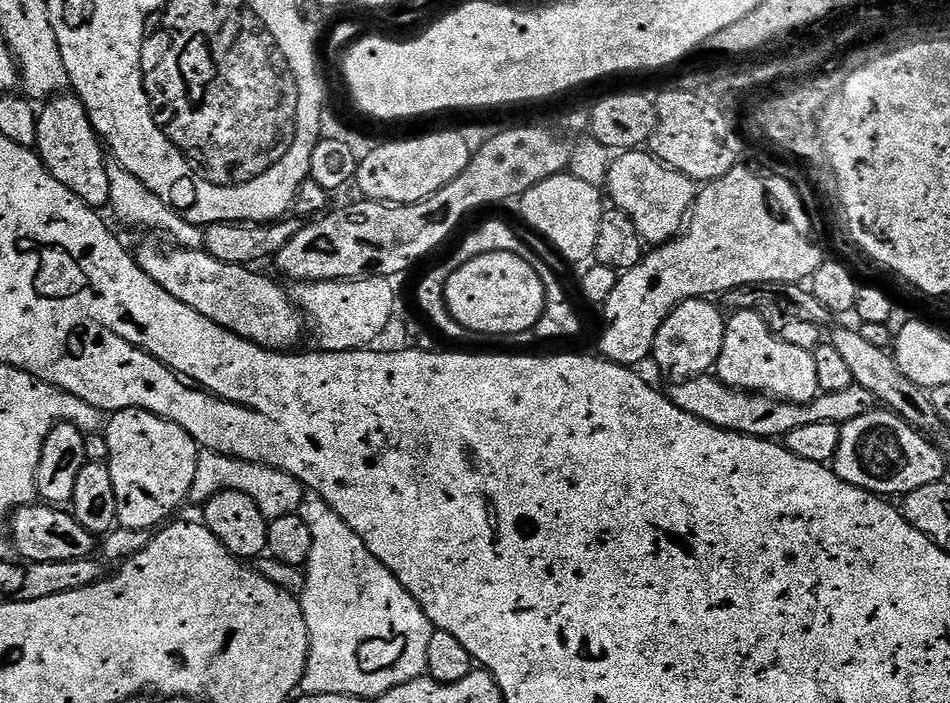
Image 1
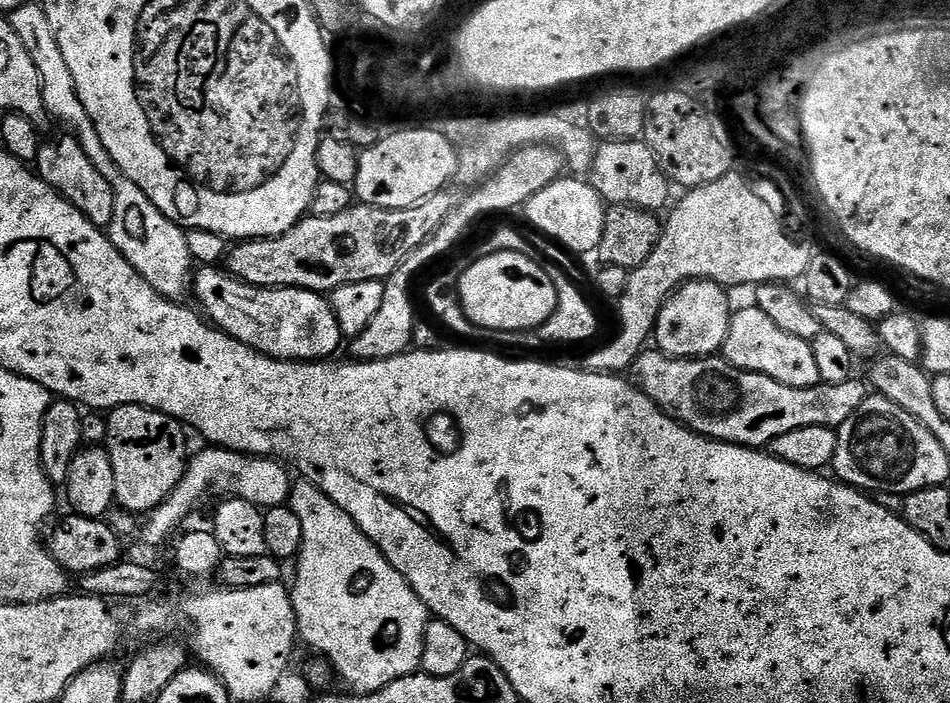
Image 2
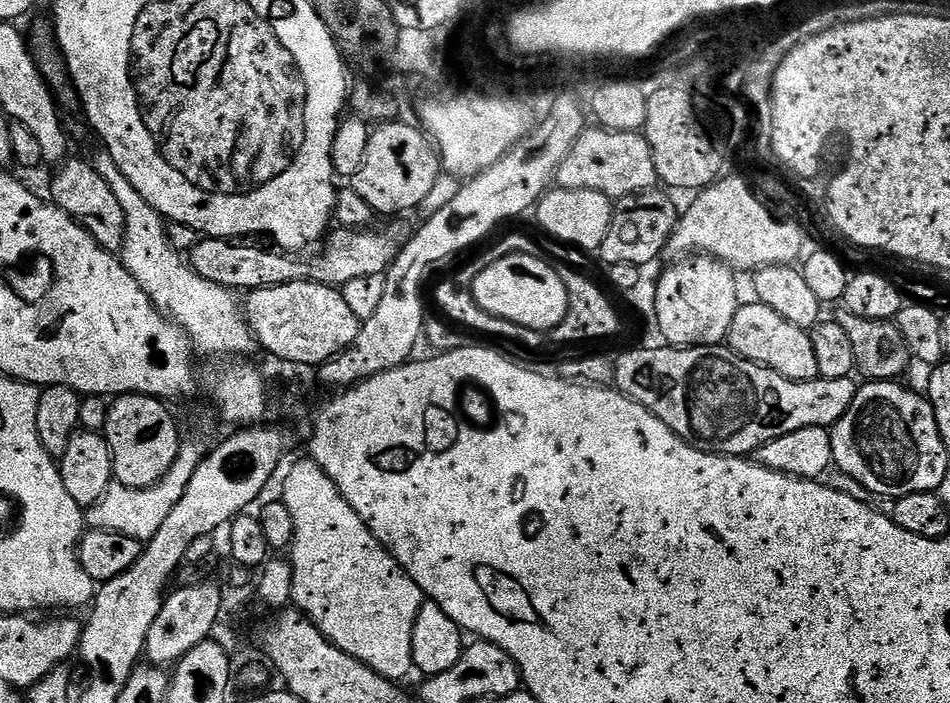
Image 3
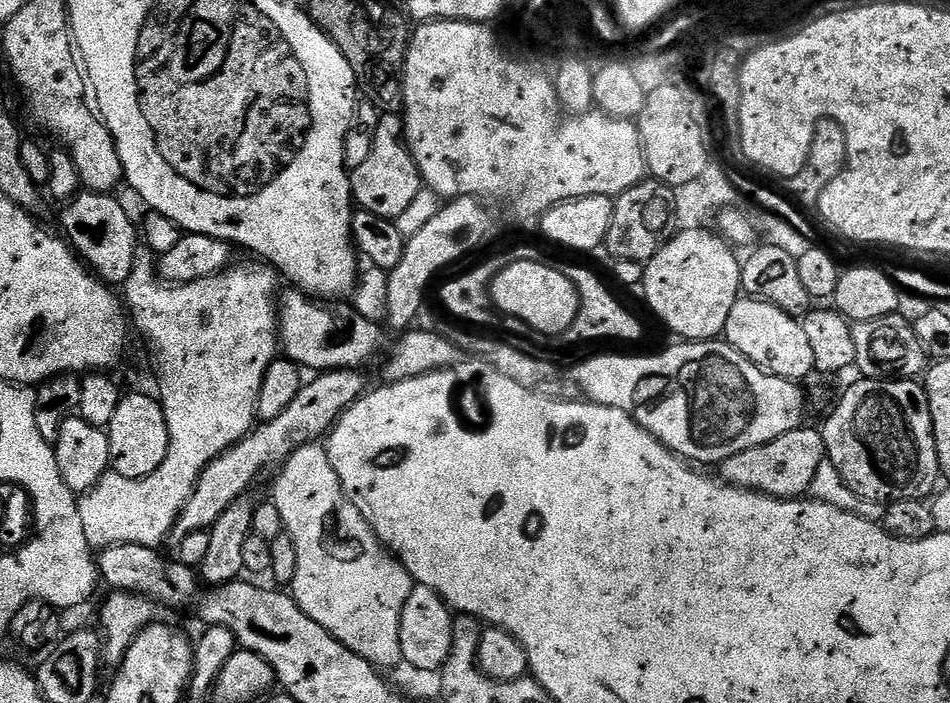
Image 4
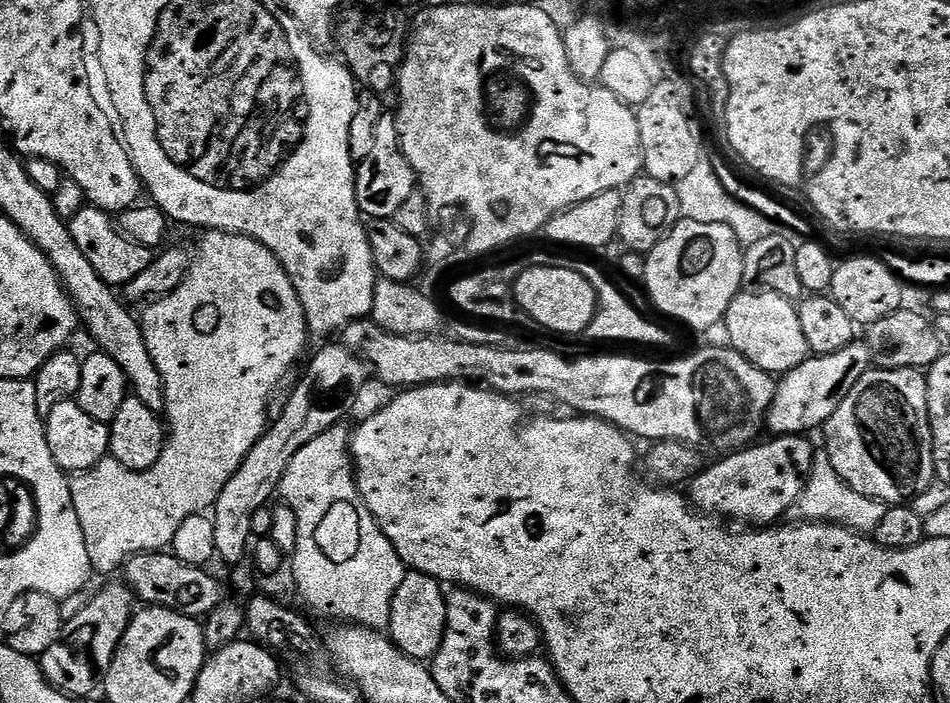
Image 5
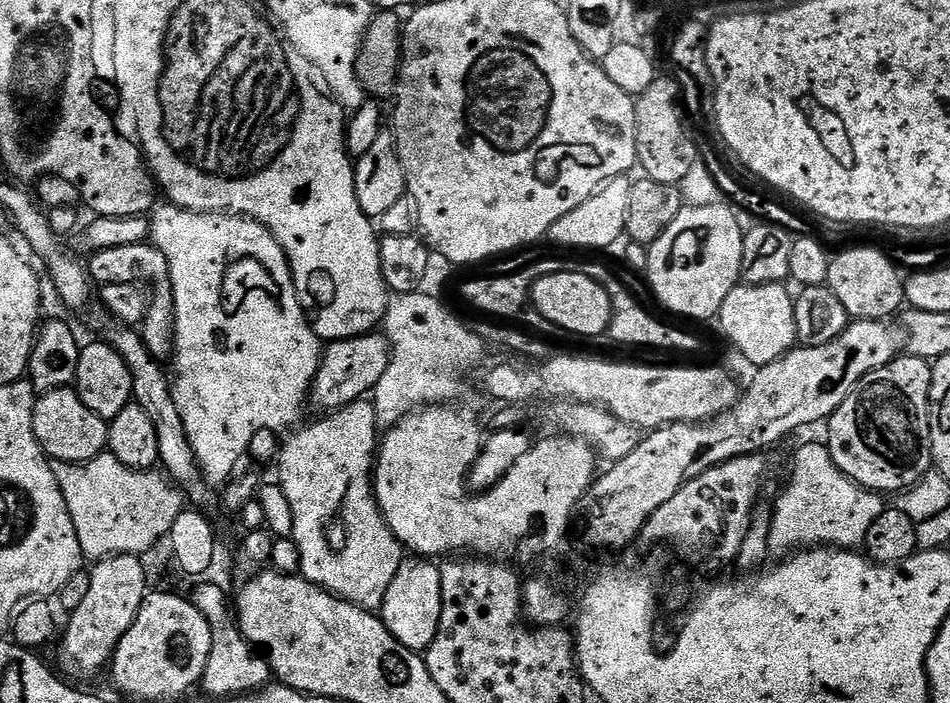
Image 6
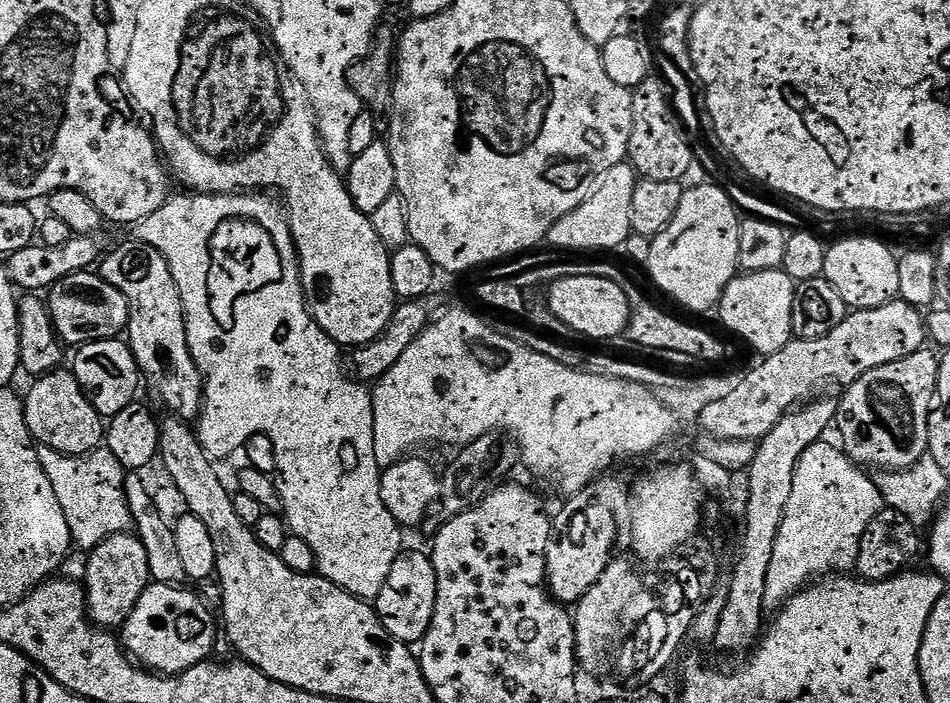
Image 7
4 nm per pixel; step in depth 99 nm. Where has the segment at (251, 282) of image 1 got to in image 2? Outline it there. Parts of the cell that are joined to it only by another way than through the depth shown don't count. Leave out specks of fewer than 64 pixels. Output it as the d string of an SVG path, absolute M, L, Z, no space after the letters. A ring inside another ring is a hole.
M204 266L195 273L194 296L195 292L203 315L215 327L263 356L275 360L324 362L335 357L332 355L340 348L340 323L327 295L301 288L250 286L220 266Z

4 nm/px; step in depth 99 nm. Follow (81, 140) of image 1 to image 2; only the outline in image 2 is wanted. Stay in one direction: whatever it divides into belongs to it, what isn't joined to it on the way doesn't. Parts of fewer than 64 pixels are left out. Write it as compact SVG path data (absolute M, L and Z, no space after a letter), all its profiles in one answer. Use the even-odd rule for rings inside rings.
M63 134L57 140L41 143L40 153L36 155L34 168L38 175L49 184L52 189L66 202L70 202L82 213L87 220L94 222L94 226L107 229L114 218L114 190L110 190L110 182L94 170L94 162L86 158L86 150L71 134Z

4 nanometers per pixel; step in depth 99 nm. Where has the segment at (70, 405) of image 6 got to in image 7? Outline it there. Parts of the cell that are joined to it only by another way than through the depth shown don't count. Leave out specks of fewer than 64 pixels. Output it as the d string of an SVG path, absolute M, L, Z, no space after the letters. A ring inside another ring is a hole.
M71 371L47 372L31 383L32 389L23 397L24 417L28 433L37 445L50 446L64 456L84 456L105 443L105 421L96 413Z

